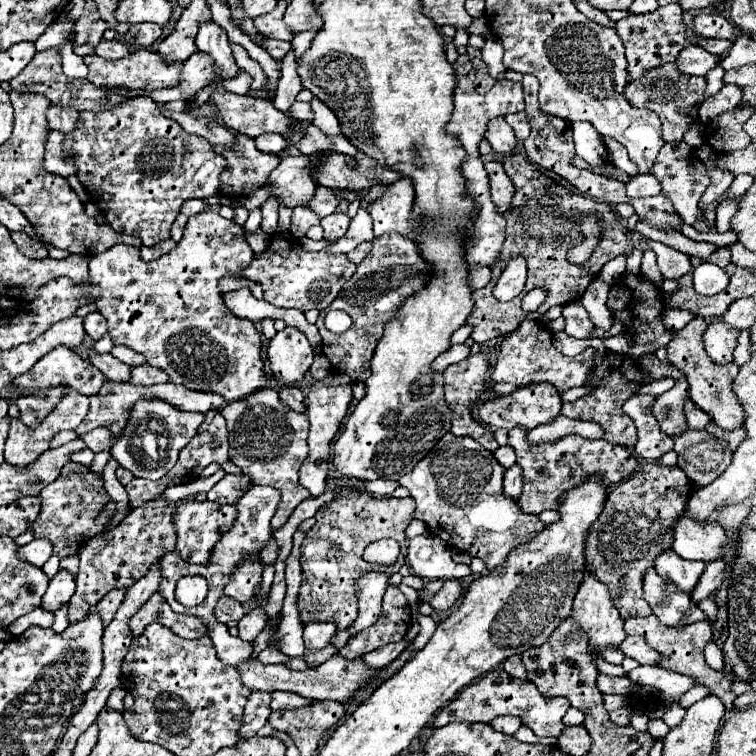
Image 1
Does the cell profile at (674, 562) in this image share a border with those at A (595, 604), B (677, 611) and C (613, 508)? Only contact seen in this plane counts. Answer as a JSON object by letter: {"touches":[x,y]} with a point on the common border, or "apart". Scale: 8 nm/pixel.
{"A":"apart","B":{"touches":[670,582]},"C":{"touches":[659,555]}}

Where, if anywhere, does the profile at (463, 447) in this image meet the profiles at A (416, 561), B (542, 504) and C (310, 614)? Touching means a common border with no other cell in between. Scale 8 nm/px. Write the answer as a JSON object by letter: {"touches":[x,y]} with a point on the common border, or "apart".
{"A":{"touches":[439,538]},"B":{"touches":[524,511]},"C":{"touches":[415,506]}}

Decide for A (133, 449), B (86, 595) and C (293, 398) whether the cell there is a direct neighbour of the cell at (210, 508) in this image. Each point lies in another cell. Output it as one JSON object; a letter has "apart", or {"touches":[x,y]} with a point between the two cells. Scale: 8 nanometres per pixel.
{"A":"apart","B":{"touches":[174,527]},"C":"apart"}

